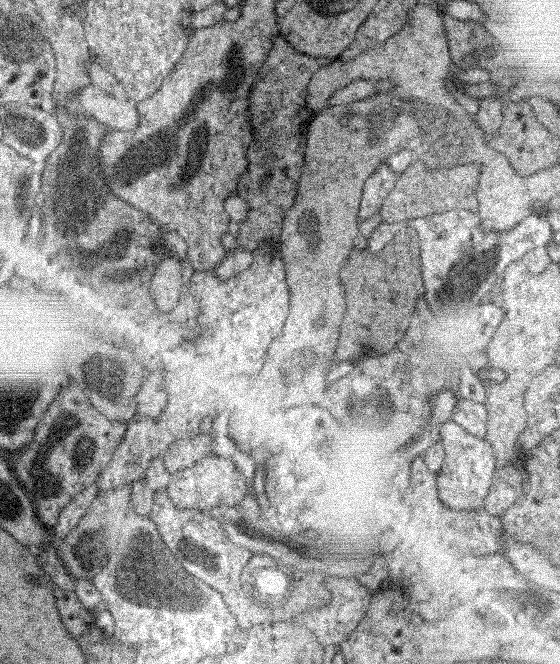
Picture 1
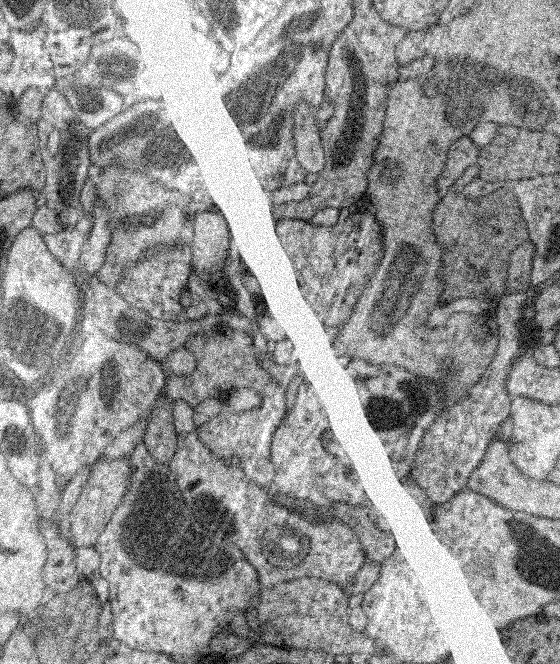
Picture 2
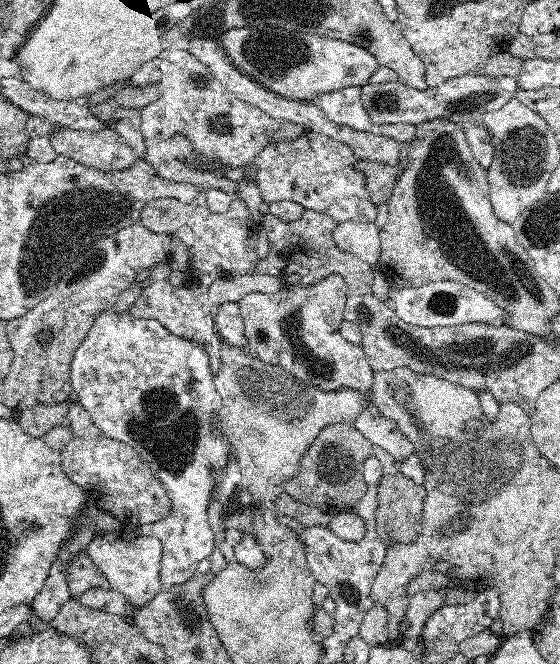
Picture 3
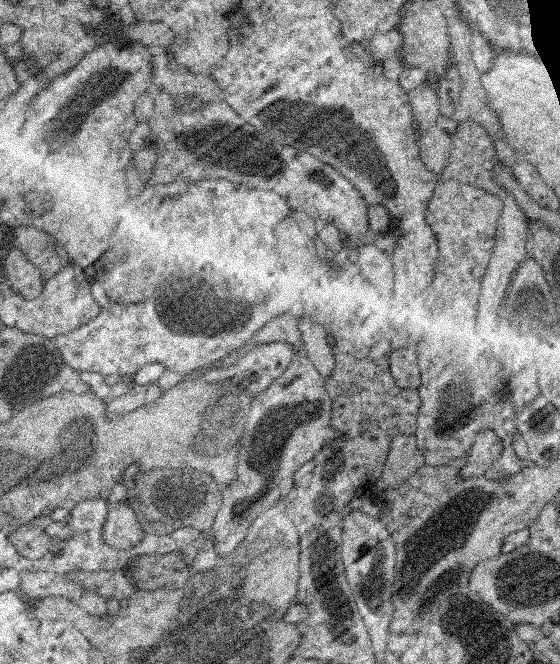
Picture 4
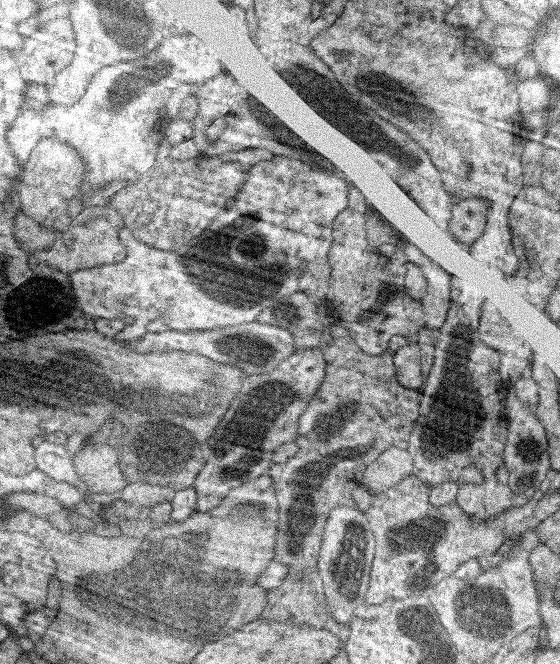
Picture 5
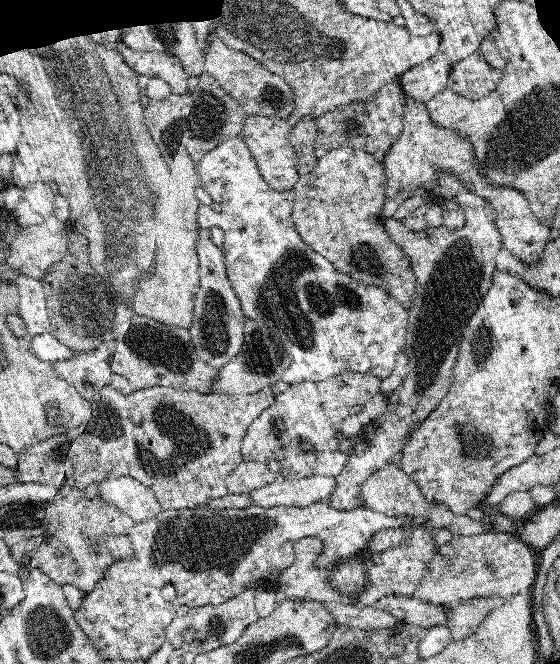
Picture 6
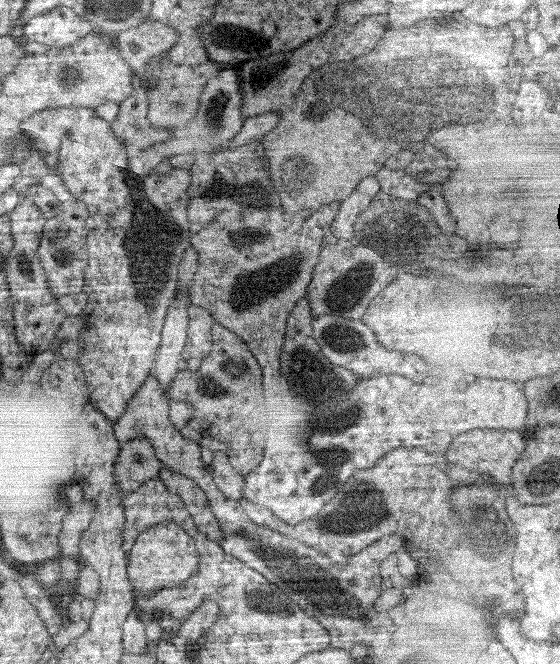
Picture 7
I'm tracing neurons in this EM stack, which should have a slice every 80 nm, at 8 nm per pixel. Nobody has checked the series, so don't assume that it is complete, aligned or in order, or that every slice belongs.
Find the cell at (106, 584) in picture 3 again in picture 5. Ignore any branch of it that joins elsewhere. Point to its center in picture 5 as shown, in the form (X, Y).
(51, 175)

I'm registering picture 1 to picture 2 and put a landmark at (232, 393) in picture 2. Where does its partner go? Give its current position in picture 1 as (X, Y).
(202, 431)

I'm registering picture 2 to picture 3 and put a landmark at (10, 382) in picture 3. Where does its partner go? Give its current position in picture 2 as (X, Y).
(336, 572)

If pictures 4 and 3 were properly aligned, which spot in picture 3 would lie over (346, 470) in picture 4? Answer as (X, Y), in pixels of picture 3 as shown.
(367, 297)

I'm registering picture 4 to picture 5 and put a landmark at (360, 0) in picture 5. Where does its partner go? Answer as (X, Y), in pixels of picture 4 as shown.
(245, 35)

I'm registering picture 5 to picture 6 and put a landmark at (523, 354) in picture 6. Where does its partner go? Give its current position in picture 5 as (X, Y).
(389, 49)

